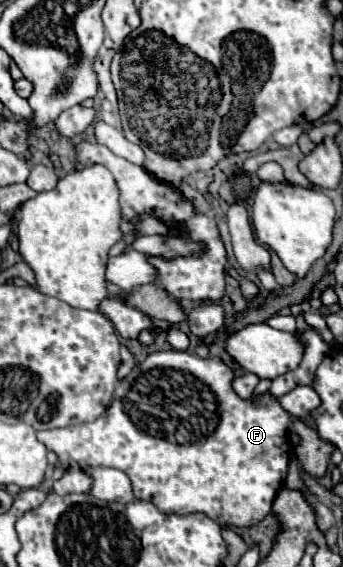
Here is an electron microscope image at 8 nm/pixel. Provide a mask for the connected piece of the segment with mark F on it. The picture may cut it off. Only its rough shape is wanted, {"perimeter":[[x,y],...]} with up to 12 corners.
{"perimeter":[[154,351],[102,417],[36,437],[166,515],[262,521],[290,415]]}

